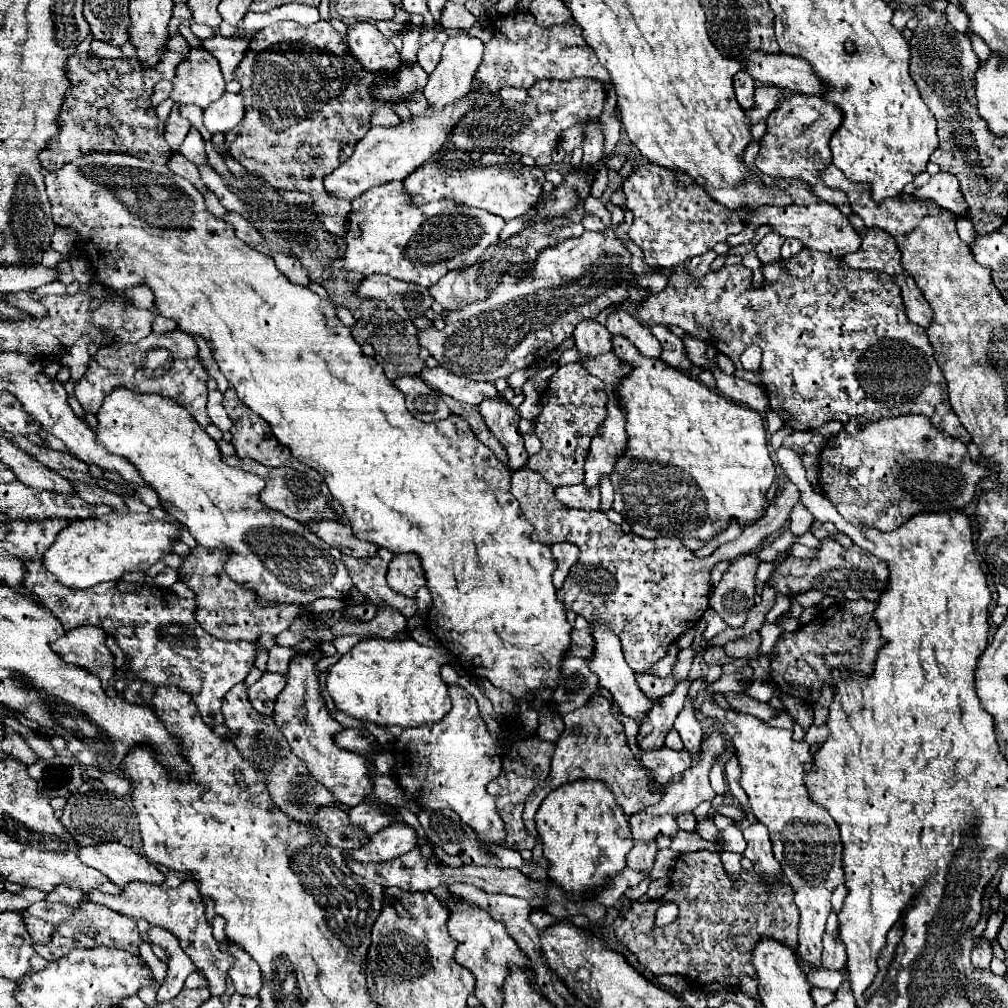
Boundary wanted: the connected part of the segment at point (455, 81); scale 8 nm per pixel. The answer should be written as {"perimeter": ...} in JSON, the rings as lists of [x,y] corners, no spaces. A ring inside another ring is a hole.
{"perimeter":[[[450,37],[444,43],[444,51],[442,51],[442,61],[440,65],[434,69],[434,73],[430,75],[426,87],[424,87],[424,95],[430,103],[430,109],[434,111],[442,111],[446,105],[466,97],[472,91],[472,79],[474,73],[482,61],[482,41],[474,39],[474,37]]]}

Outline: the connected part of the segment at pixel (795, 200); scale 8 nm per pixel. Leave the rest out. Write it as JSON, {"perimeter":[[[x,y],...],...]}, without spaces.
{"perimeter":[[[794,181],[792,185],[784,185],[782,187],[790,197],[792,197],[792,205],[786,207],[768,207],[762,205],[756,211],[750,213],[750,221],[744,225],[744,231],[740,235],[732,235],[726,239],[728,245],[740,245],[740,243],[750,243],[758,231],[758,227],[768,225],[770,231],[780,233],[782,237],[794,237],[800,239],[804,243],[806,249],[812,251],[822,251],[828,253],[830,257],[842,257],[846,253],[854,253],[860,247],[860,237],[854,231],[854,227],[850,225],[850,221],[838,211],[838,207],[822,201],[820,197],[816,197],[812,193],[812,189],[808,187],[808,183],[804,181]]]}

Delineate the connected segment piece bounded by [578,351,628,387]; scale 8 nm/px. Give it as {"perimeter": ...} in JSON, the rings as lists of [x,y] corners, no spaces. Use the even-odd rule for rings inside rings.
{"perimeter":[[[612,351],[594,357],[578,357],[578,363],[584,369],[588,369],[592,375],[600,377],[606,387],[612,387],[624,373],[628,373],[628,367],[622,367]]]}

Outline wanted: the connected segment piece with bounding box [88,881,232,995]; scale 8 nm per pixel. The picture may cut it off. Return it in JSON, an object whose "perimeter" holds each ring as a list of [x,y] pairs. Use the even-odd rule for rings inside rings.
{"perimeter":[[[132,881],[128,883],[120,895],[106,895],[100,891],[90,891],[88,899],[98,905],[106,905],[116,913],[134,917],[134,919],[148,919],[150,925],[158,925],[162,929],[168,929],[172,935],[180,939],[180,947],[184,953],[192,959],[196,969],[204,971],[208,983],[210,983],[210,993],[212,995],[222,995],[226,991],[226,977],[228,969],[232,967],[232,955],[224,953],[216,939],[212,937],[212,925],[204,917],[204,901],[200,897],[196,881],[184,881],[178,887],[168,887],[168,885],[152,885],[152,883],[140,883]]]}

